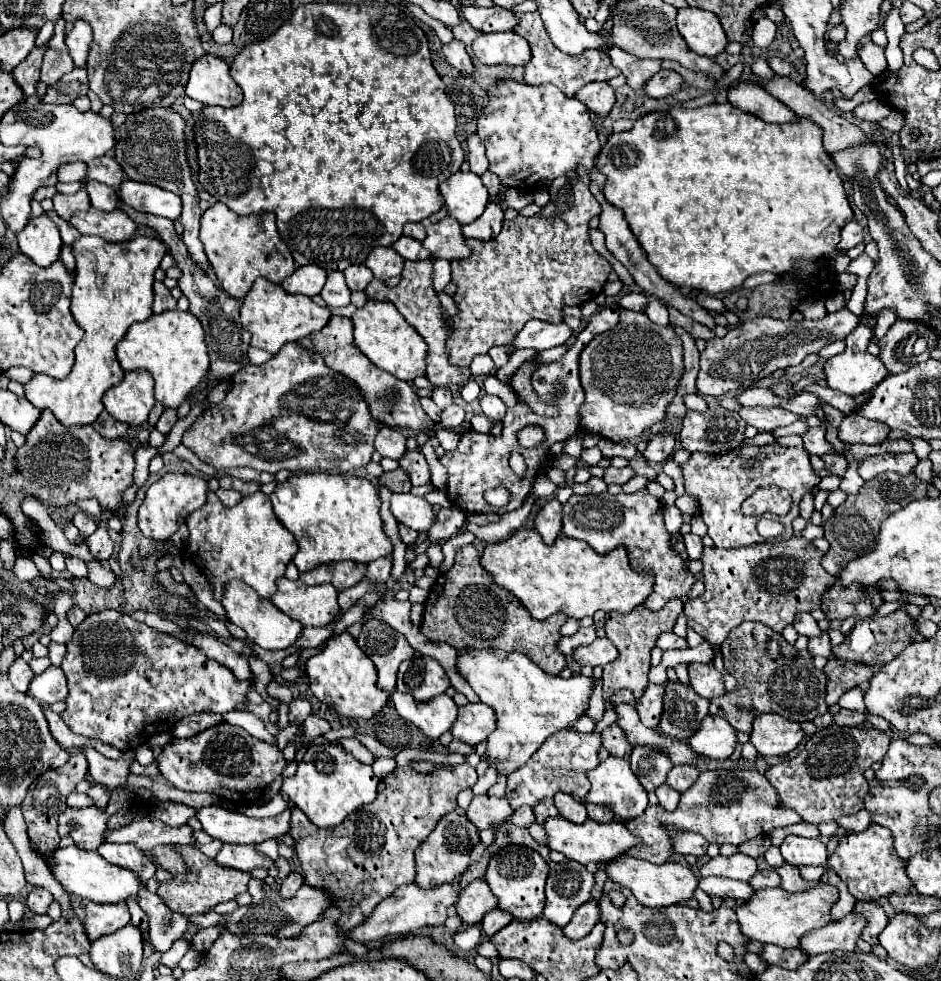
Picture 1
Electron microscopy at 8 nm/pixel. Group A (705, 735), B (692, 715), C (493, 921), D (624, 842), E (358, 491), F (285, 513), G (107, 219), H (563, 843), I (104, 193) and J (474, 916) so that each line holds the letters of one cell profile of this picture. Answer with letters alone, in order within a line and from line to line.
A
B
C
D H
E F
G
I
J

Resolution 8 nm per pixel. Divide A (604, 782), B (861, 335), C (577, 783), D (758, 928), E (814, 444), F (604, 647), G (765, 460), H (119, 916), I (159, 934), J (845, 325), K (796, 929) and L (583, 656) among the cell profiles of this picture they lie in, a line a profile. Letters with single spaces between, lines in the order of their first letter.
A
B
C
D K
E
F L
G
H
I
J

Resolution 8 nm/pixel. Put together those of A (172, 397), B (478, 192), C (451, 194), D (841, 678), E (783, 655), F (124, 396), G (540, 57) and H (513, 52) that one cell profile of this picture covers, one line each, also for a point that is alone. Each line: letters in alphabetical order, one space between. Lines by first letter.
A
B C
D
E
F
G
H

